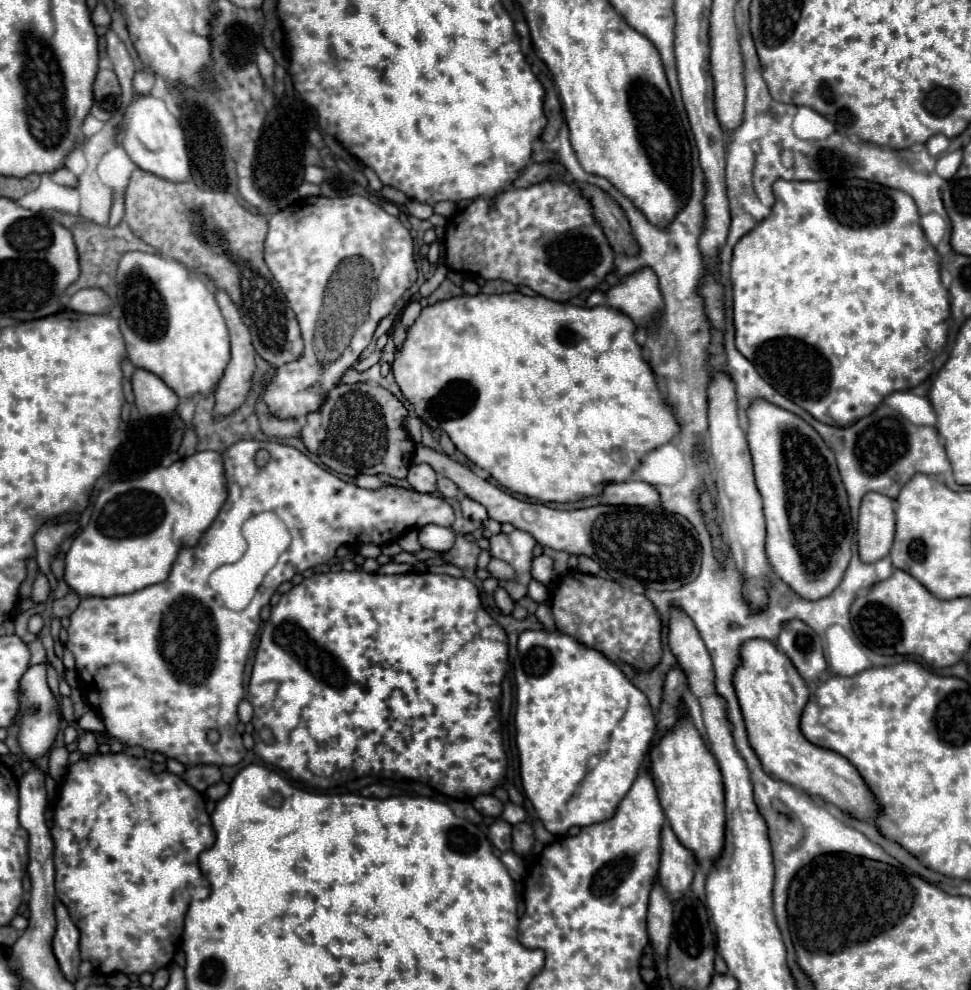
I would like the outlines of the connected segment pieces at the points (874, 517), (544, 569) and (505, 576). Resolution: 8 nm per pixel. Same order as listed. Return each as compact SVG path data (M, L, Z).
M866 493L858 517L858 553L864 563L874 563L890 553L894 541L894 501L880 493Z
M540 555L532 559L532 579L540 581L542 585L548 585L552 581L552 559L548 555Z
M492 559L488 565L488 571L492 573L492 577L502 579L502 581L514 581L514 577L516 577L514 569L506 561L500 561L500 559Z

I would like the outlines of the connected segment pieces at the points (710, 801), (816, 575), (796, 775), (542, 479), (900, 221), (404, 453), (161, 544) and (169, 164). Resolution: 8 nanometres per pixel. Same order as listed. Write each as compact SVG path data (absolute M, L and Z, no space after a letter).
M690 717L680 719L674 729L650 749L650 759L660 805L672 831L698 861L714 863L724 849L724 785L718 763L706 749Z
M756 399L746 417L756 487L764 501L766 557L772 571L800 597L822 599L842 581L854 535L834 453L804 419L764 399Z
M748 639L742 643L734 689L748 729L748 741L770 777L786 781L808 795L818 795L858 819L872 821L876 817L880 807L856 767L838 753L812 745L800 733L800 715L808 703L810 687L772 641Z
M504 293L504 295L474 295L474 297L452 297L440 301L432 307L424 307L416 323L410 327L402 351L396 353L392 365L394 377L404 393L404 397L414 405L418 417L432 429L442 429L450 435L458 451L462 451L472 463L486 469L500 485L514 493L522 493L542 503L568 503L582 501L586 497L600 495L604 485L628 481L634 471L640 467L642 457L652 449L670 443L680 425L672 413L672 407L662 397L656 375L650 369L648 361L642 357L642 347L636 341L636 325L630 317L618 313L612 307L579 307L570 303L556 303L546 297L528 297L522 293Z
M778 179L774 185L774 205L772 205L772 211L770 215L760 221L748 235L744 235L736 247L734 247L734 253L732 253L732 263L730 263L730 281L732 281L732 311L734 311L734 343L736 343L736 349L740 349L740 353L744 353L744 357L748 357L748 361L752 361L752 365L756 365L756 371L784 397L788 397L790 401L794 401L796 405L800 405L802 409L806 409L812 417L816 417L818 421L824 421L826 425L838 425L838 427L844 427L844 425L852 425L856 423L860 417L866 417L868 413L872 413L872 409L876 409L884 397L888 397L890 393L894 391L906 391L906 389L912 389L916 385L920 385L932 371L932 361L940 355L940 351L944 349L946 345L946 335L948 335L948 317L950 317L950 301L948 301L948 289L942 285L940 281L940 257L936 253L936 249L928 243L922 227L920 227L920 215L918 215L918 209L916 209L916 203L914 199L904 193L904 191L898 191L898 189L890 189L890 187L884 187L880 183L874 183L874 181L864 181L864 179L854 179L854 183L844 183L842 185L836 185L836 183L830 183L830 181L784 181L784 179Z
M336 385L320 407L318 447L308 447L308 451L318 455L328 469L340 475L386 473L404 479L416 447L402 425L404 417L408 417L408 409L382 385Z
M200 451L184 457L170 467L154 467L140 479L116 481L96 499L92 523L72 541L66 555L64 579L80 597L114 597L140 591L148 585L166 581L172 563L182 547L194 547L206 531L228 495L224 481L222 455L216 451Z
M136 95L124 113L122 121L122 147L128 151L130 159L144 171L154 173L166 181L192 181L190 157L186 149L186 135L178 119L168 111L162 99L152 95Z

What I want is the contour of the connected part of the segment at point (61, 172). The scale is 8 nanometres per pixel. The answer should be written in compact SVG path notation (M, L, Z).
M58 169L56 173L50 175L50 179L60 183L60 185L66 185L66 187L76 187L78 185L78 177L68 169Z

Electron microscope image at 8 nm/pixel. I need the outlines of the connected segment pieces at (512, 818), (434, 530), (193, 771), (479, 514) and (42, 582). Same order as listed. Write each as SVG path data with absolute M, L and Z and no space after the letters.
M506 803L504 805L504 811L502 811L502 815L500 815L501 818L504 819L504 821L508 821L508 823L520 823L520 821L524 821L526 819L526 811L522 809L522 807L518 807L518 805L514 805L514 803Z
M426 525L418 529L418 541L424 549L444 553L452 549L456 539L456 533L450 527L440 527L440 525Z
M196 765L196 767L190 767L184 775L186 783L192 785L196 791L204 793L210 785L218 783L222 779L220 775L220 769L216 765Z
M464 497L464 499L460 501L460 505L462 505L462 513L464 513L466 519L472 519L472 521L486 521L486 519L488 519L486 509L484 509L480 503L476 503L476 501Z
M40 573L34 581L34 587L32 587L32 601L34 603L44 603L50 595L50 585L48 585L48 579Z

